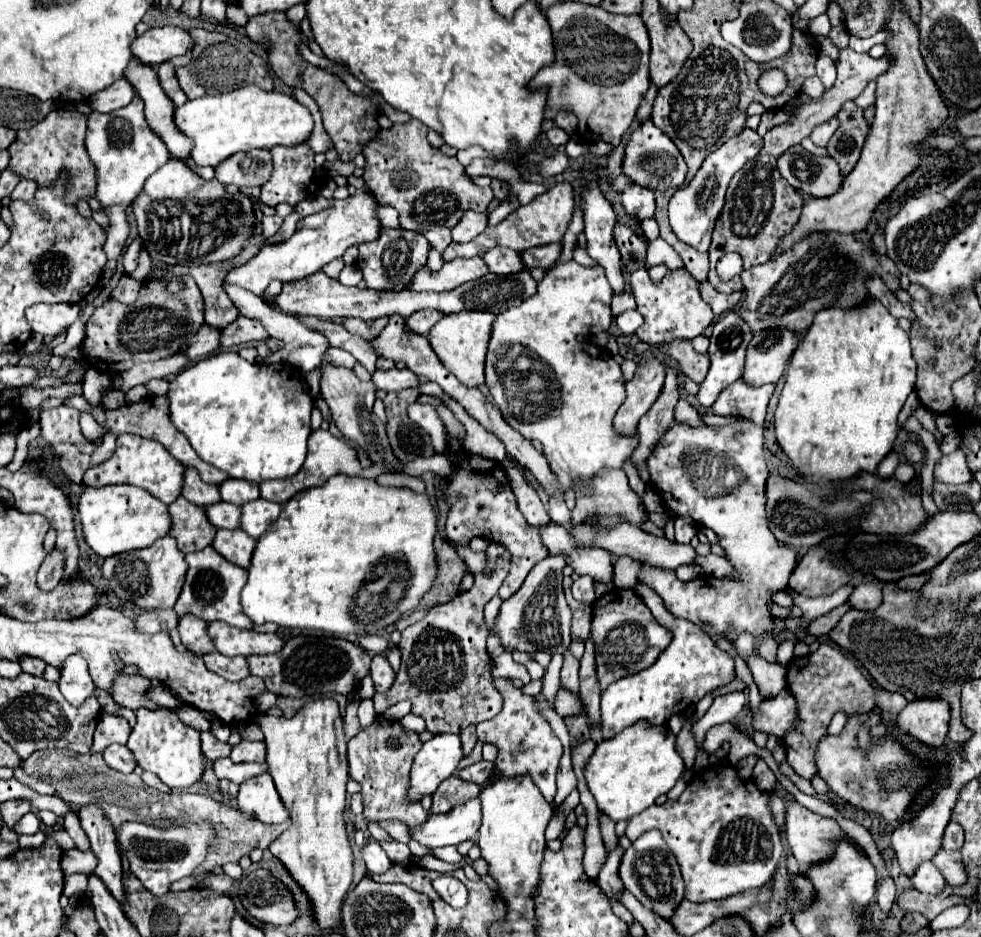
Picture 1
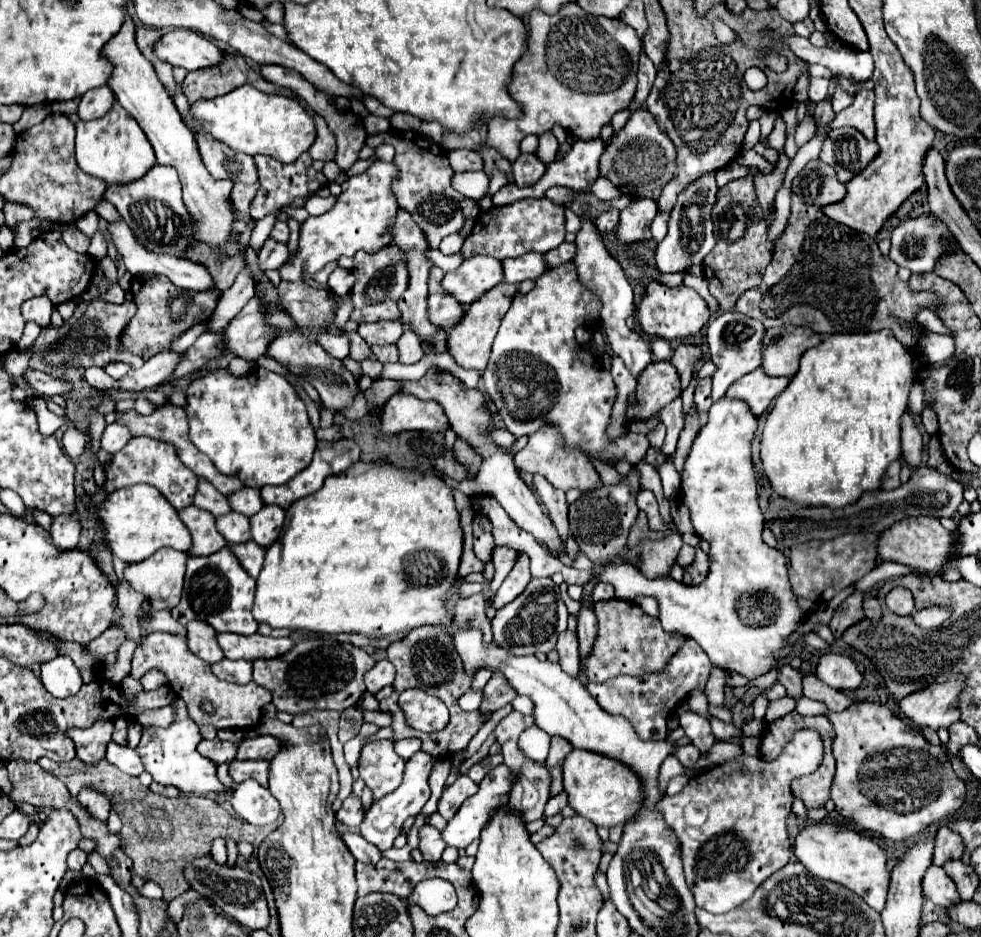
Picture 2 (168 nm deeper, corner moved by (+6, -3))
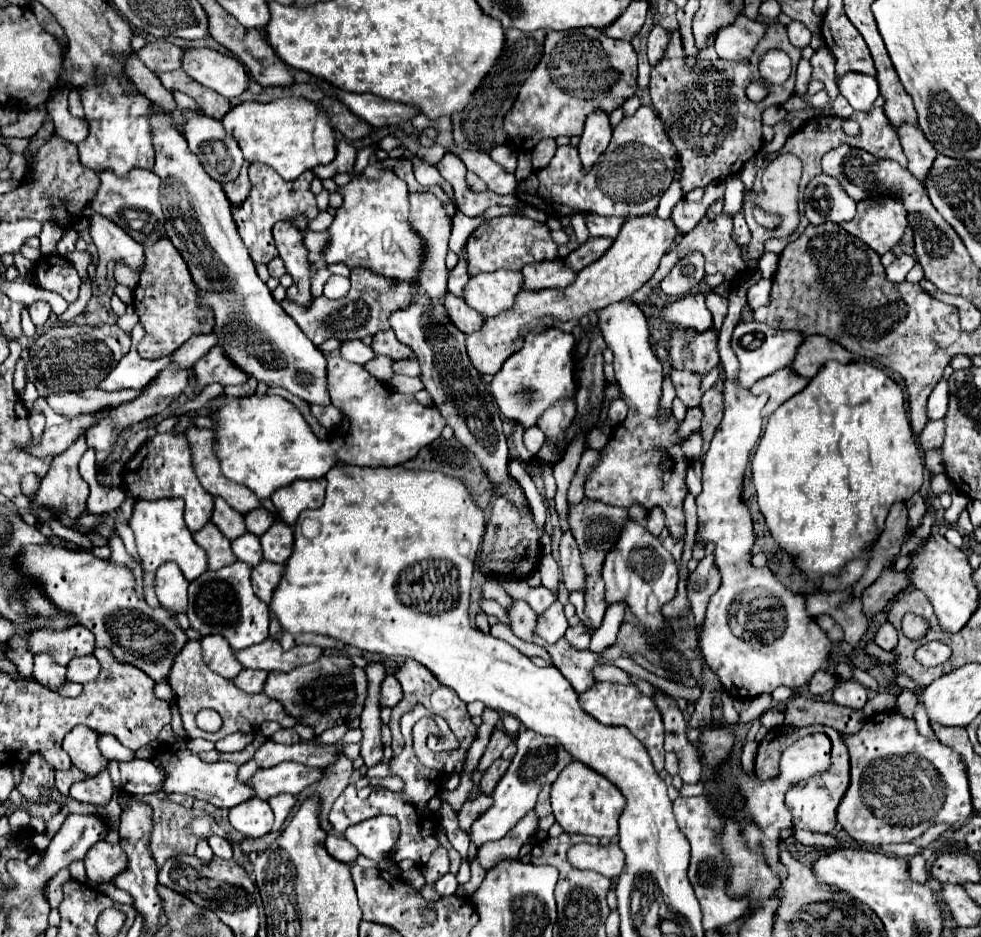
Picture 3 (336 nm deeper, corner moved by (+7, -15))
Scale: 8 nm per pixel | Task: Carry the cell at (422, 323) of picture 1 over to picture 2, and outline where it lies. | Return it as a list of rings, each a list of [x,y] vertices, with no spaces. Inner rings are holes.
[[[434,267],[430,281],[430,297],[428,297],[428,305],[430,305],[428,315],[432,323],[438,327],[454,327],[464,317],[464,305],[442,289],[440,285],[442,277],[444,271],[440,267]]]

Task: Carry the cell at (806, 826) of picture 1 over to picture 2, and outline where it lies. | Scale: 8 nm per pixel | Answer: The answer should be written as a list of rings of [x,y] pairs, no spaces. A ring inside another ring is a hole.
[[[818,823],[800,831],[800,835],[796,837],[794,855],[800,863],[806,865],[812,875],[848,887],[876,911],[884,909],[890,889],[890,871],[886,867],[886,851],[874,839],[852,829],[842,829],[830,823]]]

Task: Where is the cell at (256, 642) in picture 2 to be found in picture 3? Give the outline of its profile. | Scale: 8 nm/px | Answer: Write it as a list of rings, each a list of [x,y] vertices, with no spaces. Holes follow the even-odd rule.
[[[265,639],[259,645],[251,645],[243,651],[235,651],[235,659],[239,659],[239,663],[247,669],[291,671],[299,665],[313,663],[321,653],[323,649],[313,645],[297,645],[289,651],[283,651],[277,641]]]

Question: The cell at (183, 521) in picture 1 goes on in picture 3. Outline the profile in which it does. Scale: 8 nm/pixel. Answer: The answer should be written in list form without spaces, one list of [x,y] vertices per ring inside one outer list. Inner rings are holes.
[[[207,523],[203,529],[199,529],[199,533],[195,531],[193,539],[207,553],[207,569],[215,571],[237,561],[237,557],[231,551],[231,541],[225,535],[221,535],[221,531],[213,523]]]

